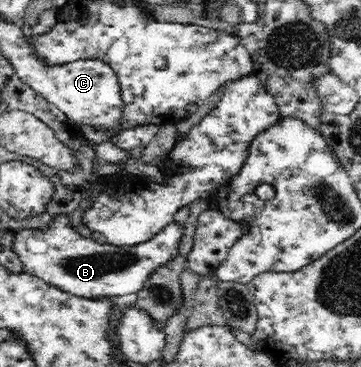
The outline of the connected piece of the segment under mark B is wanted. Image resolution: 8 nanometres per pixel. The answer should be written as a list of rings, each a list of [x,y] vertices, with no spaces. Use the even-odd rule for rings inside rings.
[[[68,216],[59,218],[59,222],[47,232],[21,232],[17,237],[17,252],[23,258],[25,272],[41,278],[50,286],[90,299],[123,296],[143,290],[153,274],[180,256],[179,245],[184,230],[185,224],[171,222],[150,240],[134,246],[97,244],[73,230],[69,226]]]

